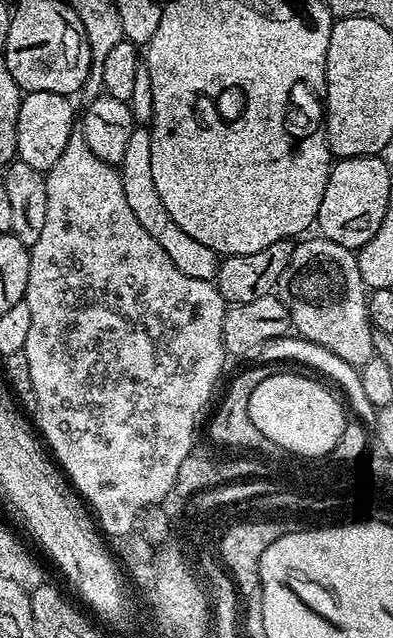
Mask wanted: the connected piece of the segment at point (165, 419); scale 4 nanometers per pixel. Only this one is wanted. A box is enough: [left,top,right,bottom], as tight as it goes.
[23,132,229,534]

